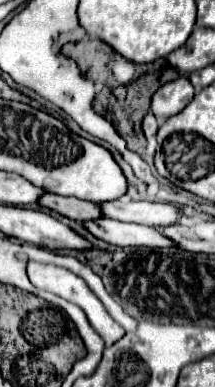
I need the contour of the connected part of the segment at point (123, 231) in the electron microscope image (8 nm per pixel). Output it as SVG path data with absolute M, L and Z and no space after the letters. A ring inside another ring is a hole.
M97 219L83 223L95 237L123 247L175 247L175 241L163 237L163 233L155 227L145 227L137 223L123 223L115 219Z

